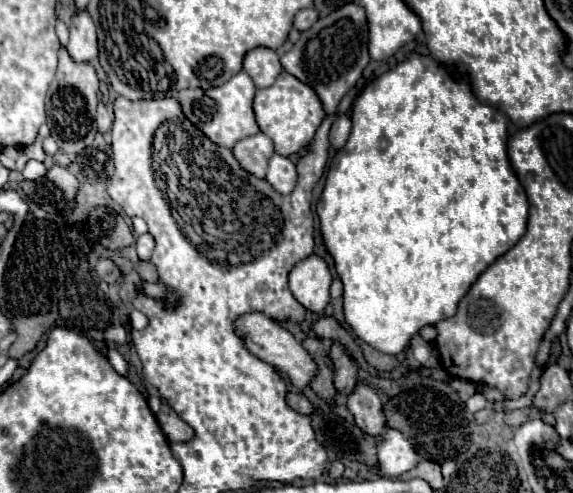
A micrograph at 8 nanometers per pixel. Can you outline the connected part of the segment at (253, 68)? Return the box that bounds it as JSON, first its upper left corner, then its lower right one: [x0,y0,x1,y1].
[244,48,282,88]

